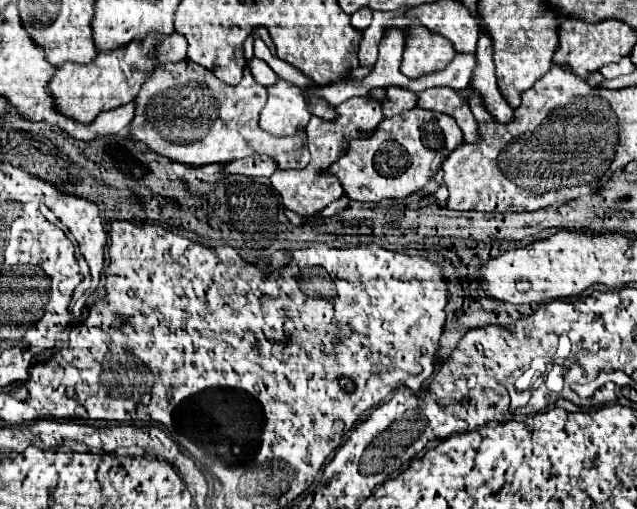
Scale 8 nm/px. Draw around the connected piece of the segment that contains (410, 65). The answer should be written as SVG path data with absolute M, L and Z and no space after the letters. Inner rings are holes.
M413 23L405 31L405 49L401 61L401 73L409 79L417 79L427 73L445 69L455 59L455 47L447 37L431 33L427 27Z

